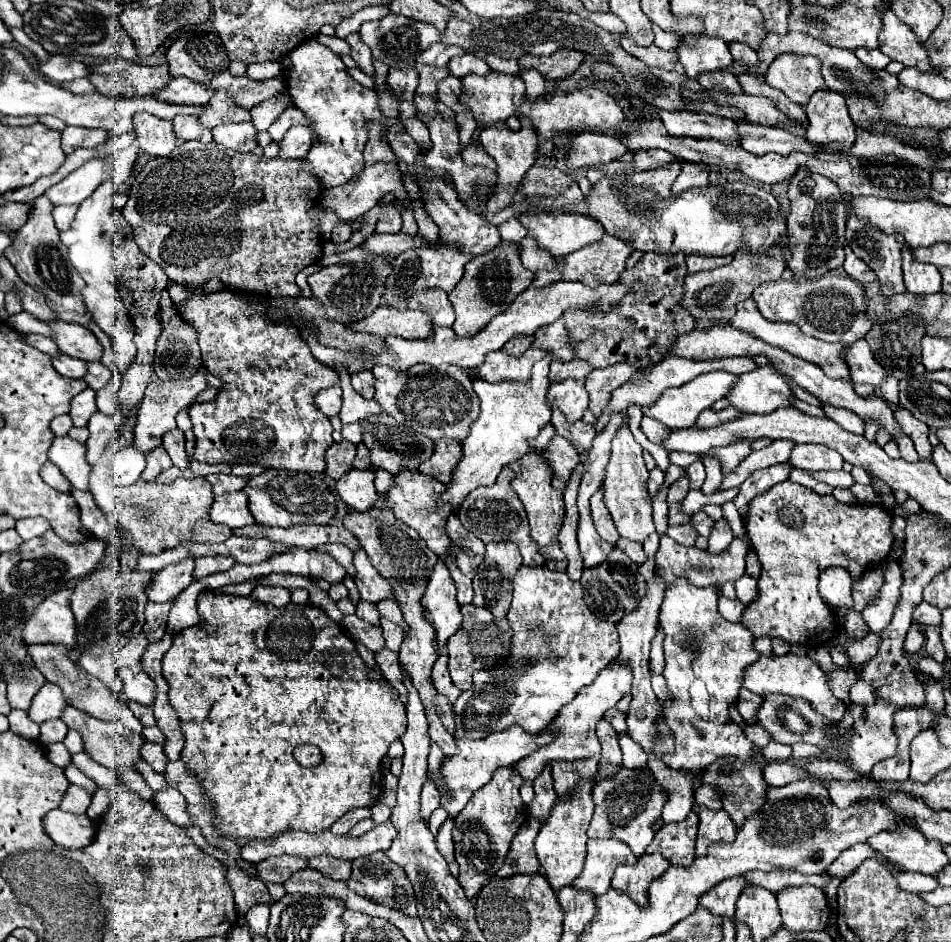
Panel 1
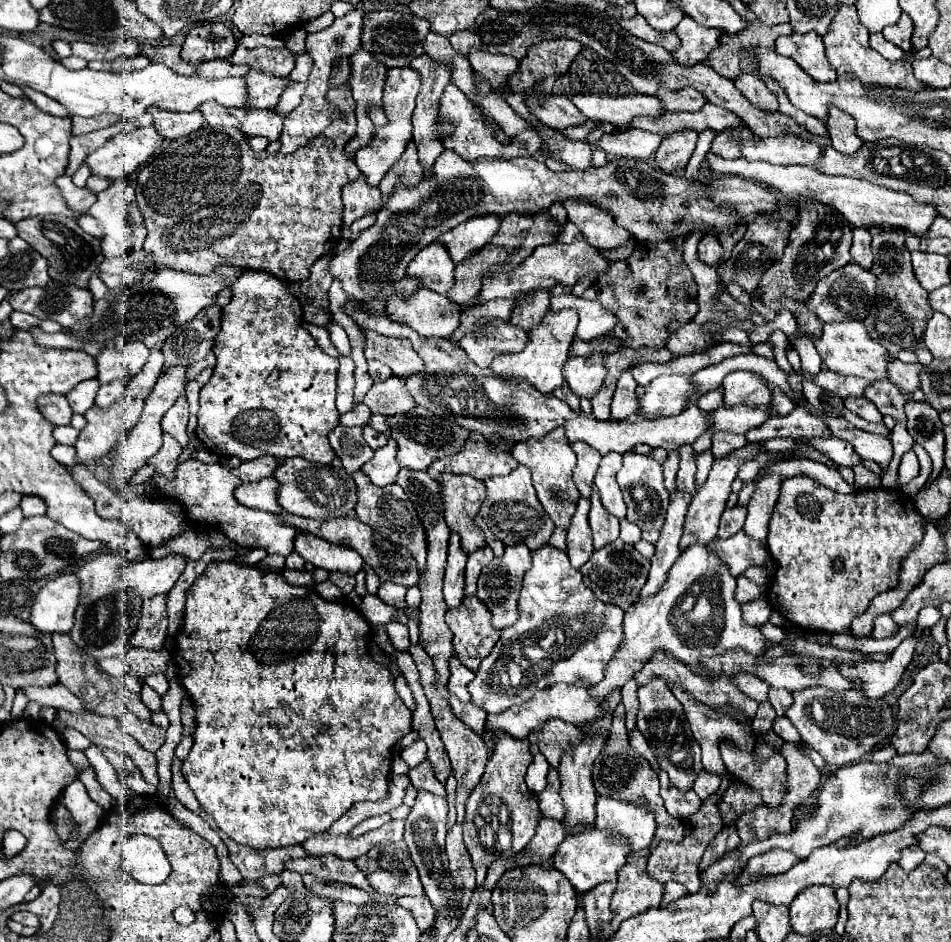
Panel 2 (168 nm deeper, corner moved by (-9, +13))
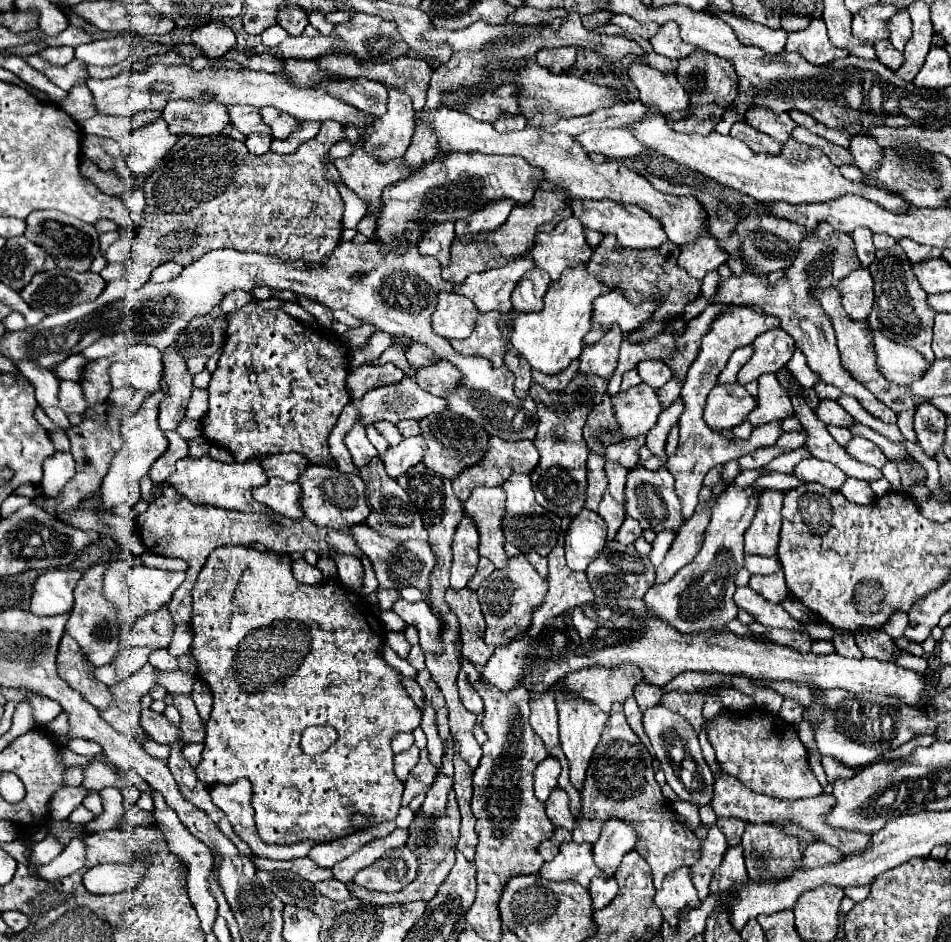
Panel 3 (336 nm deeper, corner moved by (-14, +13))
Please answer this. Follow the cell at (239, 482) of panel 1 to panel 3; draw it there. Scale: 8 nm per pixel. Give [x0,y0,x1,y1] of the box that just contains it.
[260,452,308,482]

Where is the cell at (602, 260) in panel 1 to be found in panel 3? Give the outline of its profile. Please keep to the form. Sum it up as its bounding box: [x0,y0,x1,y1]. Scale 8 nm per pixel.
[454,258,534,314]

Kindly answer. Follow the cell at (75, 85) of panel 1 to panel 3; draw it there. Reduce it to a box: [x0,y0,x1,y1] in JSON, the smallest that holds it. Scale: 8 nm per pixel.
[24,54,86,92]

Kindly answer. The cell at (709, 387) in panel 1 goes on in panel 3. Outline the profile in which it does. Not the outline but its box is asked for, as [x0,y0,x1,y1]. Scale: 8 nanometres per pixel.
[612,384,662,438]

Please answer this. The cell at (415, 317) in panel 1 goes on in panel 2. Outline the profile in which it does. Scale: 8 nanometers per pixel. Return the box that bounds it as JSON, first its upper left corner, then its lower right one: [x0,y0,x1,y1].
[385,288,461,338]

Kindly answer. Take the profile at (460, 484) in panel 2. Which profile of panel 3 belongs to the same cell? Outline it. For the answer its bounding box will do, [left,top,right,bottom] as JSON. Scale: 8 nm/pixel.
[462,486,508,570]

